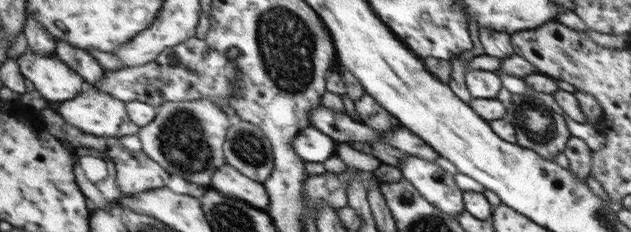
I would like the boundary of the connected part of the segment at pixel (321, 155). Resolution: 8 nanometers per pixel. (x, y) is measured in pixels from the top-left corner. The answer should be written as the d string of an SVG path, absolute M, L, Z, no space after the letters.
M311 126L303 130L293 142L294 150L305 162L328 161L335 156L337 145L334 139Z

